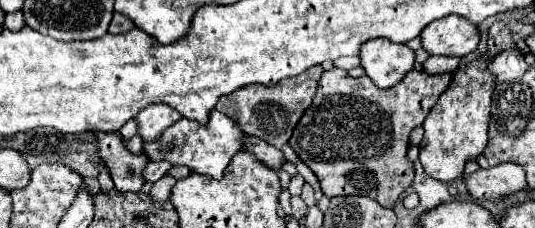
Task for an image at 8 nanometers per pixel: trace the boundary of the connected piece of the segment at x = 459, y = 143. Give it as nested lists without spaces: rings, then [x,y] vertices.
[[[495,21],[489,29],[489,51],[483,59],[477,59],[469,65],[469,69],[461,69],[453,75],[453,83],[441,95],[433,111],[427,115],[423,129],[425,137],[419,145],[419,161],[425,173],[437,181],[451,183],[463,175],[463,167],[469,159],[479,157],[485,151],[489,141],[489,107],[491,107],[491,93],[493,93],[493,77],[487,71],[487,61],[493,55],[505,49],[517,49],[511,41],[511,33],[503,21]]]

